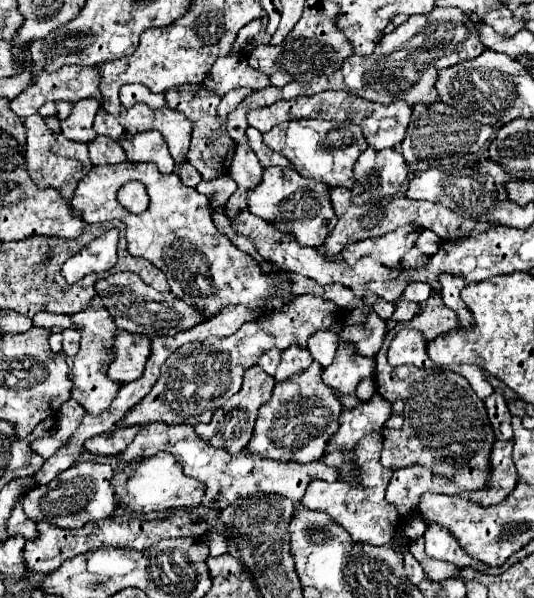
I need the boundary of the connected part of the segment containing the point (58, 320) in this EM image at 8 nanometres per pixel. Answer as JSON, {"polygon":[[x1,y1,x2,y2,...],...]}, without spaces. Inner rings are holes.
{"polygon":[[40,313,40,315,34,317,34,327,52,329,54,325,64,325,64,329,76,329,76,325,72,323,72,319,68,315,48,315,48,313]]}

